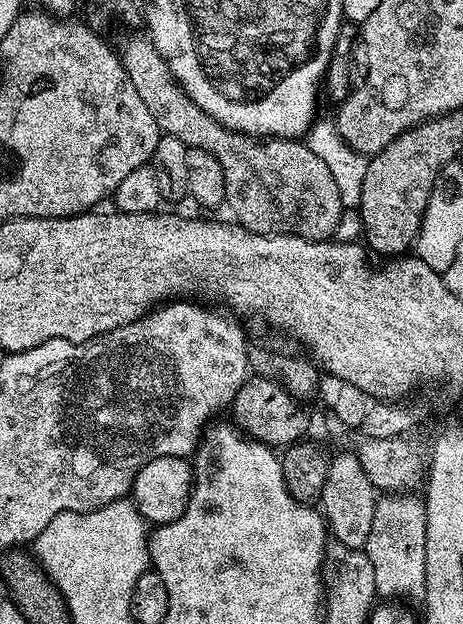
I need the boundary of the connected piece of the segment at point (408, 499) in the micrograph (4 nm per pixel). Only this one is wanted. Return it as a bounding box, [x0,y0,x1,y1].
[363,494,427,601]

